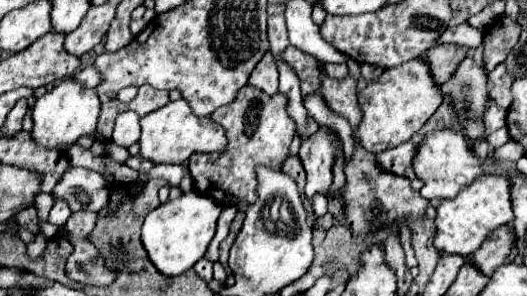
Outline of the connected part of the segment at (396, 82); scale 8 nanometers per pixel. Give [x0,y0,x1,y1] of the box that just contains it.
[355,60,443,154]

